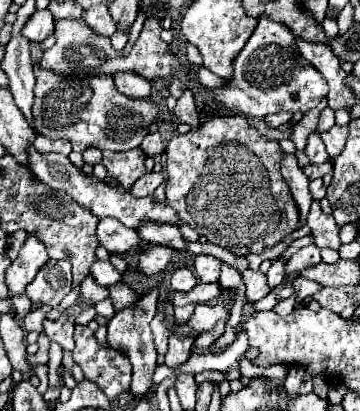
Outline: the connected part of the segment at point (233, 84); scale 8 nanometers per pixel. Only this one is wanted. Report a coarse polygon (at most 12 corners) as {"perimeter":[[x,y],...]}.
{"perimeter":[[259,18],[233,80],[211,90],[231,110],[305,114],[327,82],[291,30]]}

